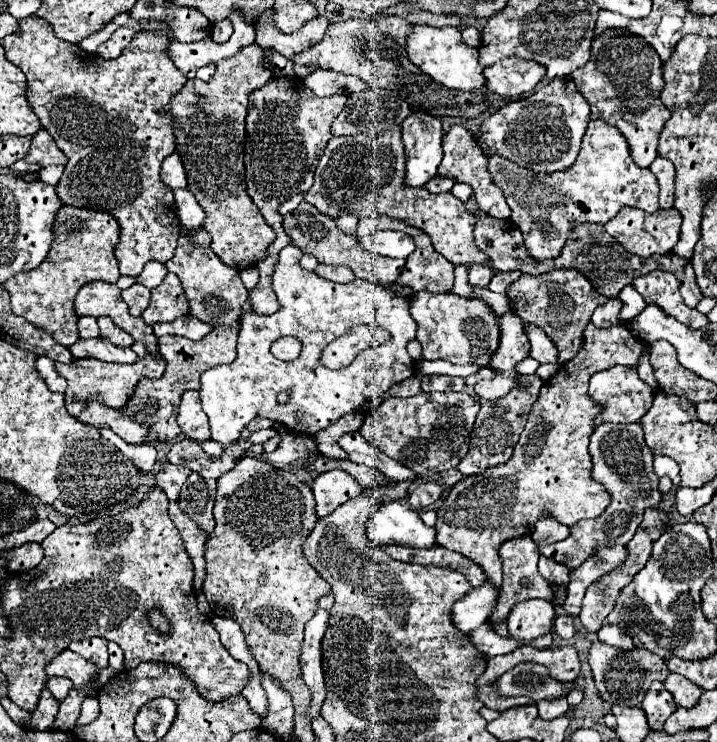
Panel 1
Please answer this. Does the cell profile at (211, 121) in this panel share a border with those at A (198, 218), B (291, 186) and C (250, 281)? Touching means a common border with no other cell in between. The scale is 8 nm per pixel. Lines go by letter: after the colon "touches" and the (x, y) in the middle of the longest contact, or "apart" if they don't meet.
A: touches (198, 204)
B: touches (245, 174)
C: touches (246, 267)

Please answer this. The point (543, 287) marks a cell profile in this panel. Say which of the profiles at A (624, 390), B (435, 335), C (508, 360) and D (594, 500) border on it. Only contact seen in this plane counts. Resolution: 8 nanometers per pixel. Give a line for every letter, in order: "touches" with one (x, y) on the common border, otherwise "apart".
A: apart
B: apart
C: touches (516, 314)
D: touches (579, 348)

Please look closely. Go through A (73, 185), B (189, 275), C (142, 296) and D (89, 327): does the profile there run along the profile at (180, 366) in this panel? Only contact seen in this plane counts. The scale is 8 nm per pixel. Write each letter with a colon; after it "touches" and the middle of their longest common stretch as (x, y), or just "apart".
A: apart
B: touches (225, 325)
C: apart
D: apart

